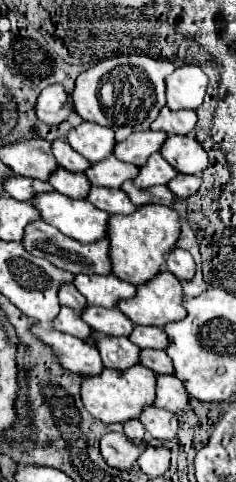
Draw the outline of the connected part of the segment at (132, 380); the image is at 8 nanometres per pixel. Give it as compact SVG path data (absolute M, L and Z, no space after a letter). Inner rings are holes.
M136 364L130 370L110 370L106 368L98 376L86 376L82 382L82 402L84 408L104 424L128 422L132 418L140 418L142 410L154 404L156 398L156 374L142 364Z

